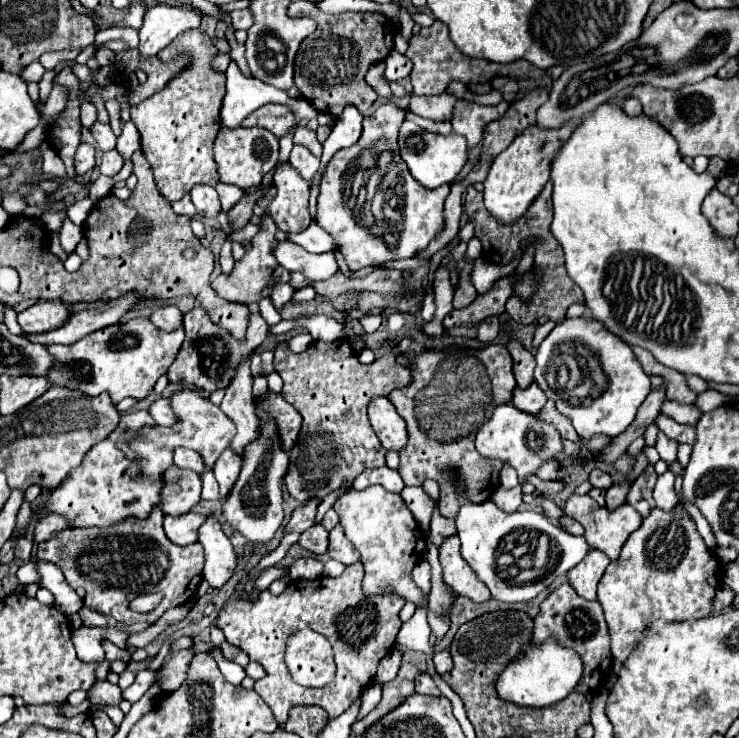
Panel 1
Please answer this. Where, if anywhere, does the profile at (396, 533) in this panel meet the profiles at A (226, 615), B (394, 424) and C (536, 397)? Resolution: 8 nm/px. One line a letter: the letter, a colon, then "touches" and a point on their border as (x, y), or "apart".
A: touches (376, 593)
B: apart
C: apart

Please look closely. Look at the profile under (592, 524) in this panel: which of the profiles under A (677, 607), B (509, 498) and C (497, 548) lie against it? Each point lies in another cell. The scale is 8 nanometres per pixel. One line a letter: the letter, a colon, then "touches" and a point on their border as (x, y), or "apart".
A: touches (626, 539)
B: apart
C: touches (587, 541)

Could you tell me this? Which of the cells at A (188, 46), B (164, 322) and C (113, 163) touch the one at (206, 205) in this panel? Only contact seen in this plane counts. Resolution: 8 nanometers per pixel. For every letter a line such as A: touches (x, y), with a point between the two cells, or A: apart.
A: touches (201, 183)
B: apart
C: apart

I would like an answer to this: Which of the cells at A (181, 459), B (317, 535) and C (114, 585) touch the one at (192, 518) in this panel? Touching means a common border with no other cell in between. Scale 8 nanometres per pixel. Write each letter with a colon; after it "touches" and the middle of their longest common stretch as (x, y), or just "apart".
A: apart
B: apart
C: touches (170, 539)

